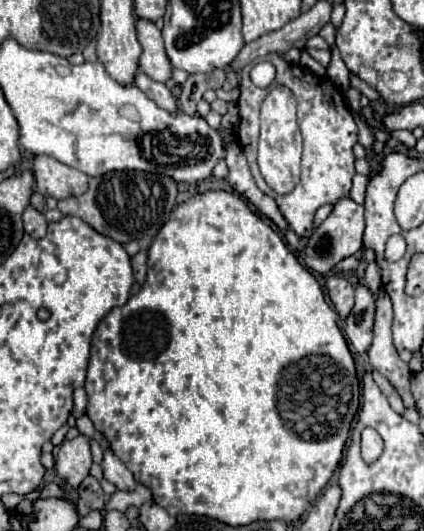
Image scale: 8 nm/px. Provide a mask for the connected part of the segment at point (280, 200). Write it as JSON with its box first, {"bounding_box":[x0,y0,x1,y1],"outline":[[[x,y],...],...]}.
{"bounding_box":[260,54,358,238],"outline":[[[268,54],[268,56],[262,56],[260,60],[268,60],[276,68],[276,78],[274,78],[272,86],[276,86],[276,84],[288,86],[298,100],[298,126],[300,126],[300,132],[304,138],[300,182],[288,196],[276,196],[276,194],[270,194],[270,196],[276,200],[276,204],[282,210],[290,228],[298,236],[308,238],[312,234],[314,212],[322,204],[334,204],[338,198],[348,196],[348,192],[350,192],[352,176],[356,174],[352,146],[358,140],[356,138],[358,128],[346,106],[342,92],[336,90],[326,78],[318,78],[318,76],[306,72],[302,66],[286,62],[280,54]]]}

